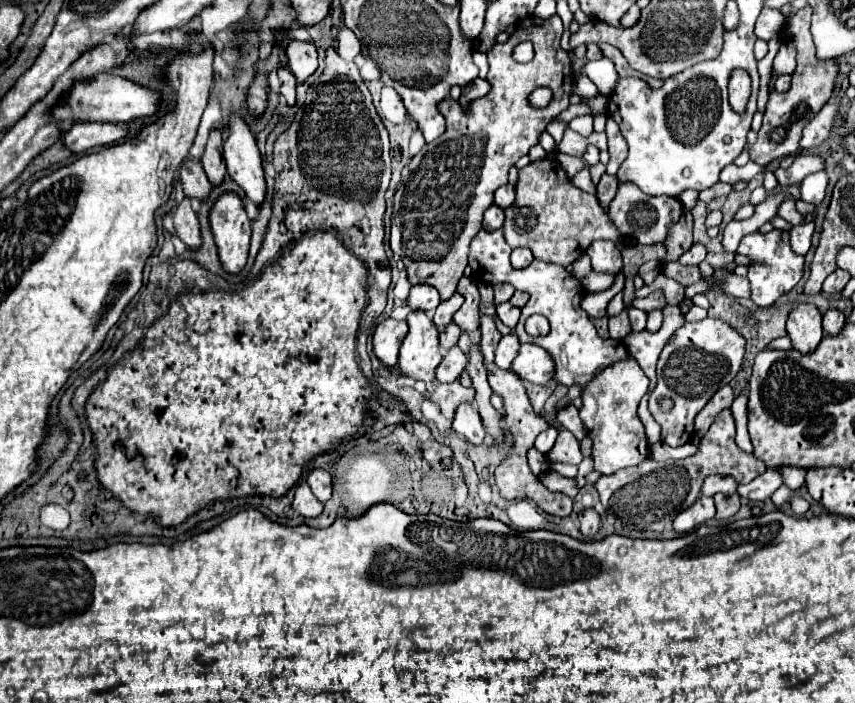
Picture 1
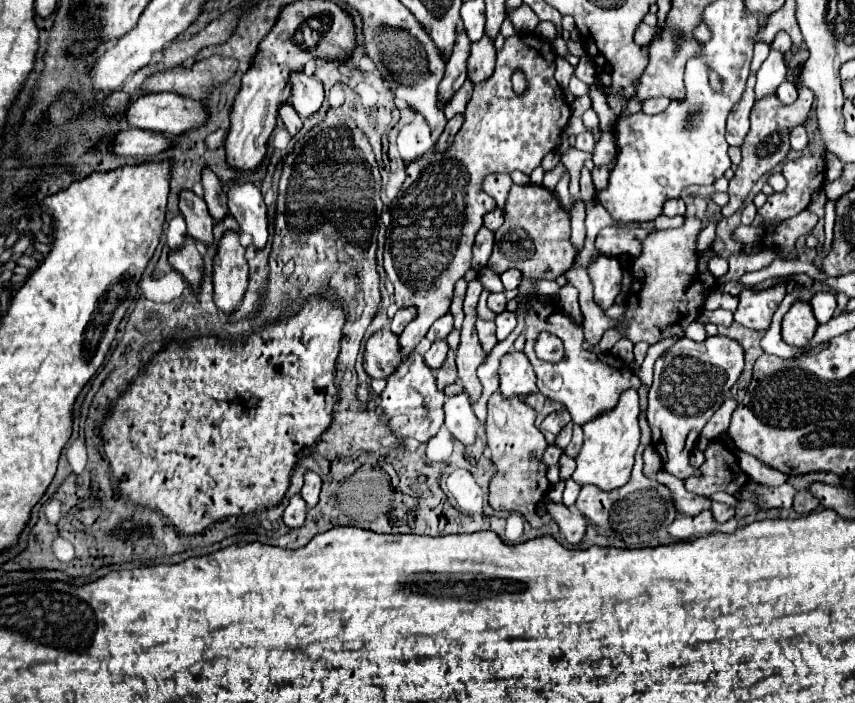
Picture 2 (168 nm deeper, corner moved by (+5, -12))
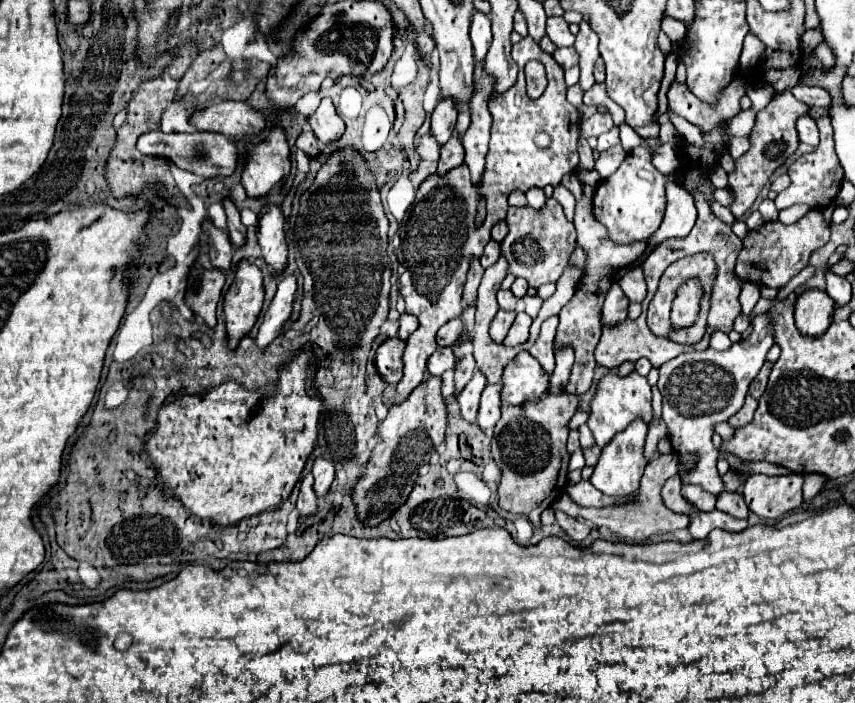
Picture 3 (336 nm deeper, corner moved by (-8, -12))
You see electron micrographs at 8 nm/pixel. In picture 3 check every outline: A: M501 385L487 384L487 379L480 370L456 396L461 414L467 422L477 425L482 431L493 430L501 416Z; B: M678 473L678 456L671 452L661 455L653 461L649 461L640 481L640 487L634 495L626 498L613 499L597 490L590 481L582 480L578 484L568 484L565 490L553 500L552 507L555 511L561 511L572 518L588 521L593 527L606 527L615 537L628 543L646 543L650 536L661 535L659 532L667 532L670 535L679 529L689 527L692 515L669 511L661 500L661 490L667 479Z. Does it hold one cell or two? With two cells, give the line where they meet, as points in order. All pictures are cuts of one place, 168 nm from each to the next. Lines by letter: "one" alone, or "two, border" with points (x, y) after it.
A: two, border (487, 384), (479, 397), (475, 422)
B: two, border (565, 490), (579, 505), (592, 506), (594, 508), (623, 502), (627, 498)

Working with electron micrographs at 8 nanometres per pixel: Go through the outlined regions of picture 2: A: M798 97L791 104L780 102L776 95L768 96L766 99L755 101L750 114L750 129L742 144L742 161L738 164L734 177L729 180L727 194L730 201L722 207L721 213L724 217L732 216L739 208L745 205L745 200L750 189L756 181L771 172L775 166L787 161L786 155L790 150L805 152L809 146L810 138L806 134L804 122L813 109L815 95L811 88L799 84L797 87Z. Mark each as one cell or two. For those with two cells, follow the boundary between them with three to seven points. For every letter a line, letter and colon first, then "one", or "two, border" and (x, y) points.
A: two, border (803, 125), (797, 126), (789, 134), (791, 148)

